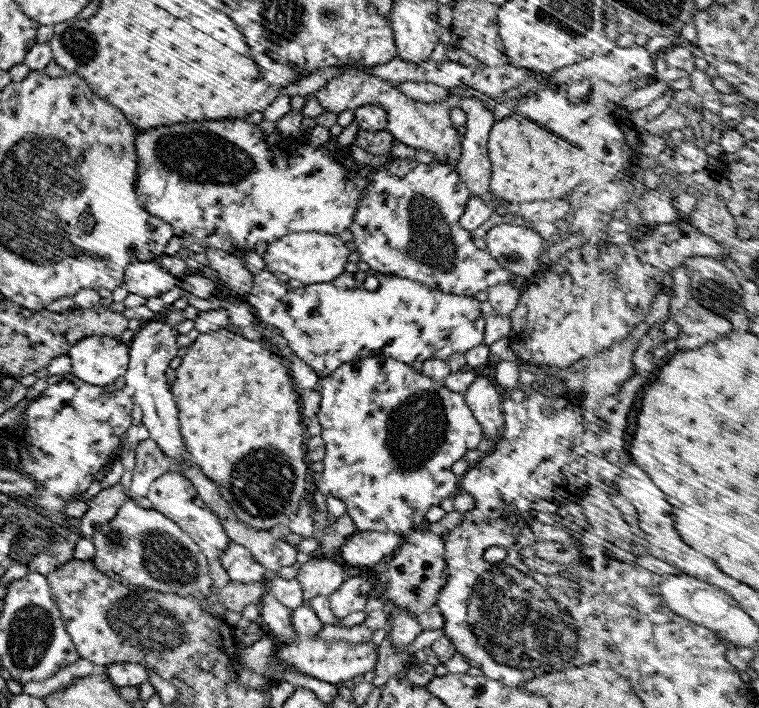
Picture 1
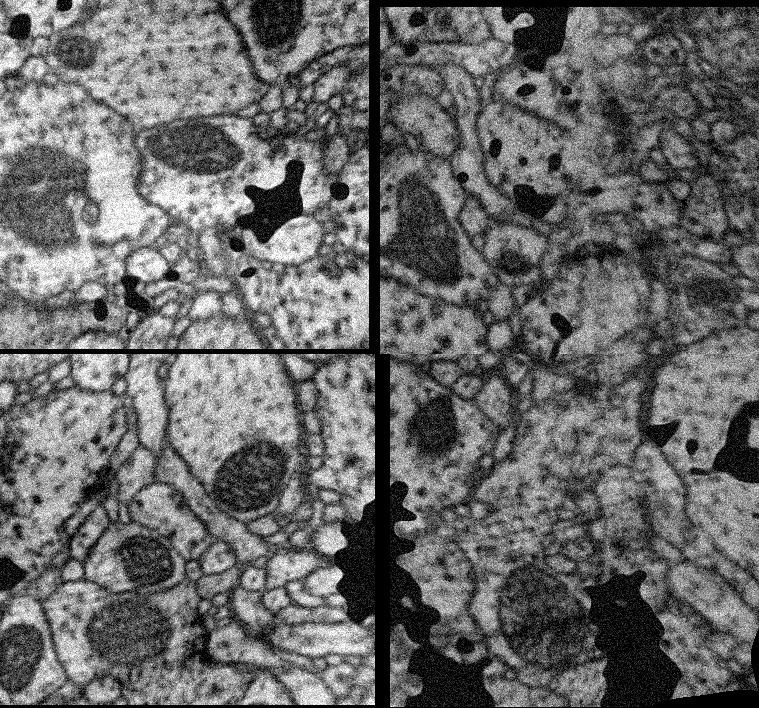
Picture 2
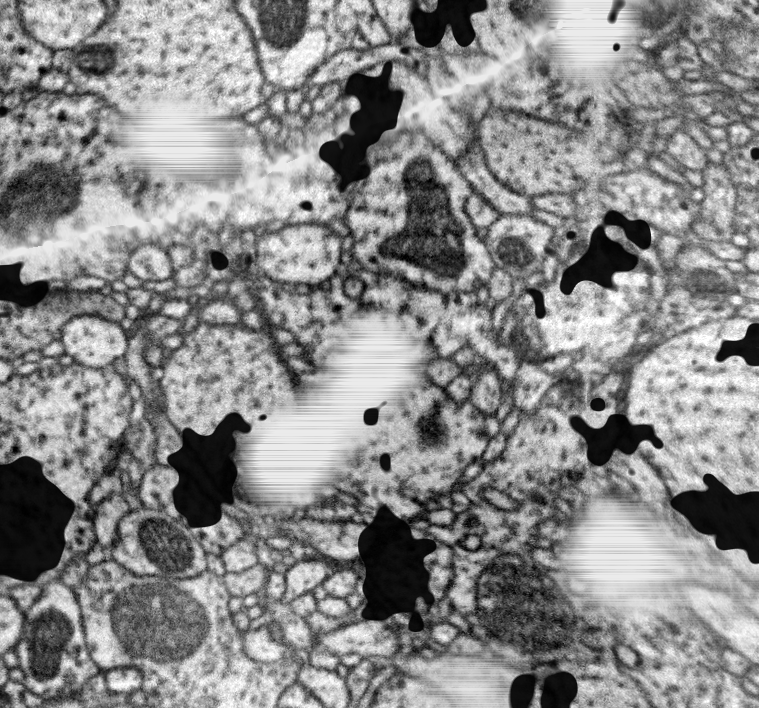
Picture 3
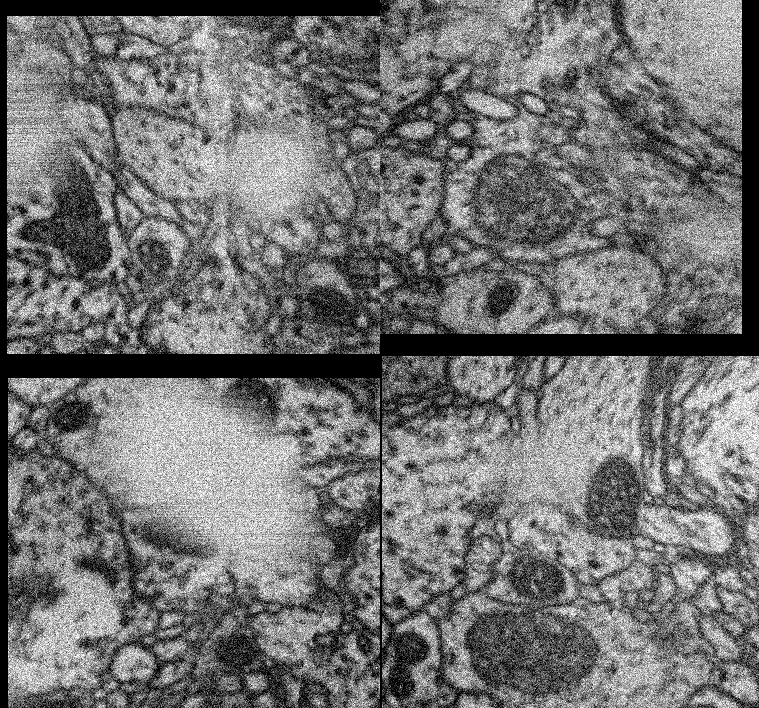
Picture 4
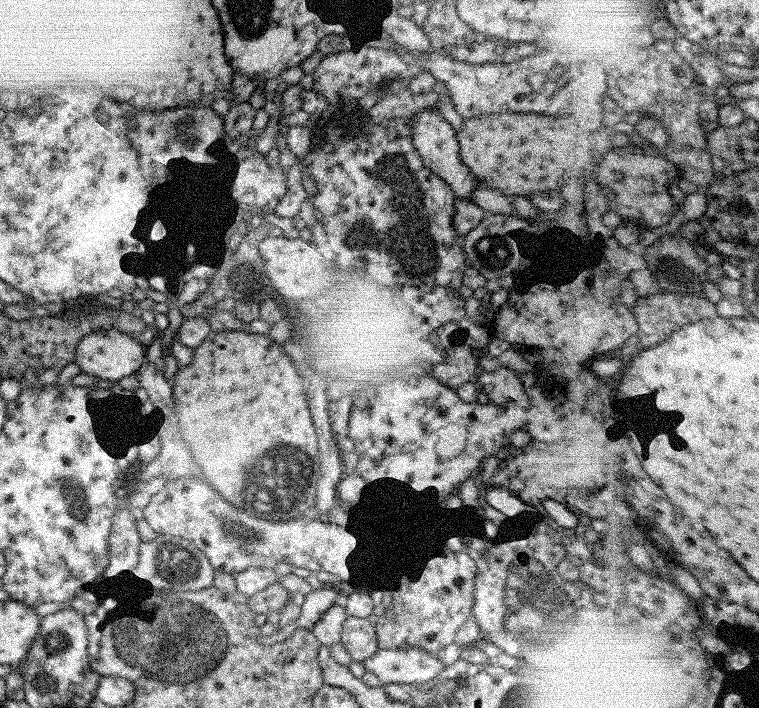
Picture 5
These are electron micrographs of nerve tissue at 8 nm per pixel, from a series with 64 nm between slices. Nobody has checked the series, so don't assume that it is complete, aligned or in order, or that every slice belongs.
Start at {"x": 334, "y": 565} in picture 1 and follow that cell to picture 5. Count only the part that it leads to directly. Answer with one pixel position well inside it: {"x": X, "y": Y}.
{"x": 317, "y": 601}

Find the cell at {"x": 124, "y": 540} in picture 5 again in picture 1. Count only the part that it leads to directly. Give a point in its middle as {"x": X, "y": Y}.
{"x": 102, "y": 507}

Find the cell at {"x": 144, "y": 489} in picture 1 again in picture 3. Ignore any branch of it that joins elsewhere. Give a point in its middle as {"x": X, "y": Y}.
{"x": 140, "y": 443}

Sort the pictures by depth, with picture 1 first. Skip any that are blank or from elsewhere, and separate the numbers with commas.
1, 2, 3, 4, 5

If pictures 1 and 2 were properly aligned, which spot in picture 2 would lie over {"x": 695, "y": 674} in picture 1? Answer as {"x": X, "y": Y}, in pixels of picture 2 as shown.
{"x": 684, "y": 663}

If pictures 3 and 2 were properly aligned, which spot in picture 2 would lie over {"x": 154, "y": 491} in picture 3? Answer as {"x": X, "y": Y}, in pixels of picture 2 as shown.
{"x": 139, "y": 509}

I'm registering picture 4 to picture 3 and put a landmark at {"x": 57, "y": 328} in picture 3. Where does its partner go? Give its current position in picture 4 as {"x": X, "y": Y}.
{"x": 445, "y": 362}

